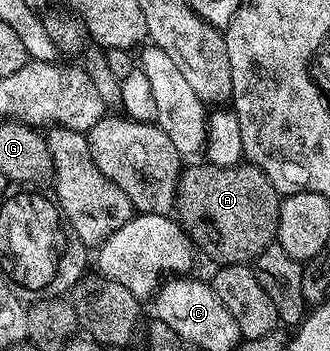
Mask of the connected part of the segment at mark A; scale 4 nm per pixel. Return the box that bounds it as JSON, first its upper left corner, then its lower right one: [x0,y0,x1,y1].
[174,162,280,265]

